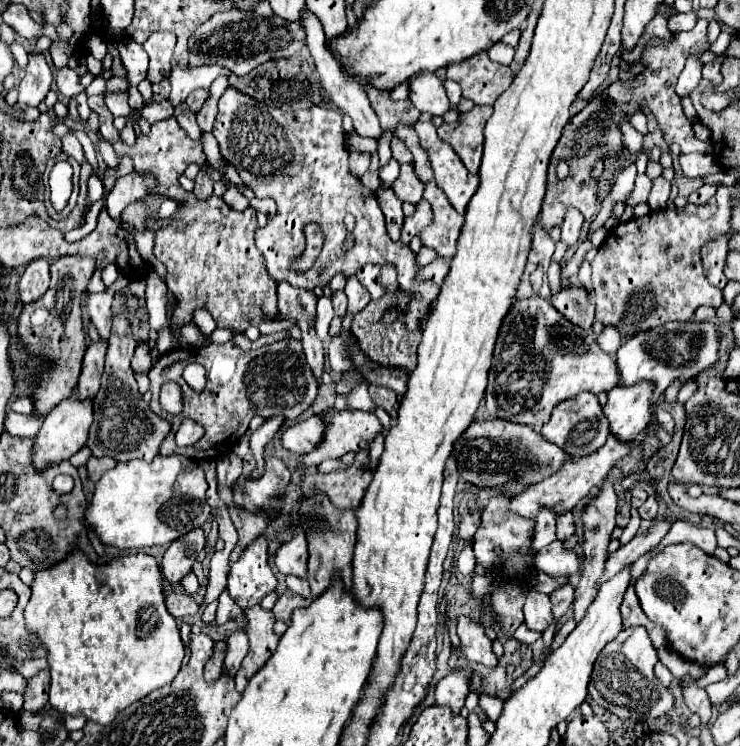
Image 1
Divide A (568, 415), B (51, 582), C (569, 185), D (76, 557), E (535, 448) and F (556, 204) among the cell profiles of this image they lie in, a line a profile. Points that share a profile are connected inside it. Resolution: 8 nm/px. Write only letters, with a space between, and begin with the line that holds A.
A
B D
C F
E

